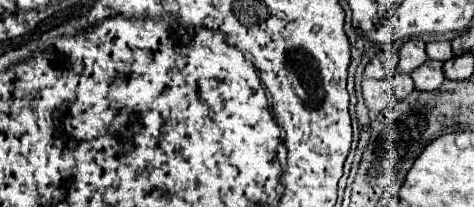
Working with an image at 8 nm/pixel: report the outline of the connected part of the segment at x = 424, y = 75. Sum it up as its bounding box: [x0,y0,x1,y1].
[412,60,444,92]

